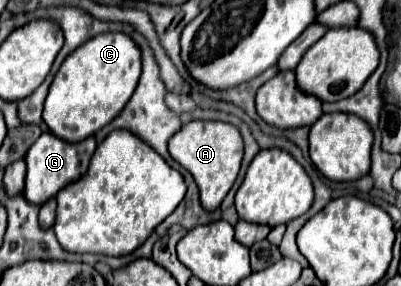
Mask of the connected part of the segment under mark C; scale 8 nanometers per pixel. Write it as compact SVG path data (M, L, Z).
M106 32L78 46L60 66L44 104L44 122L66 142L80 142L106 126L130 100L142 74L138 44L124 32Z

